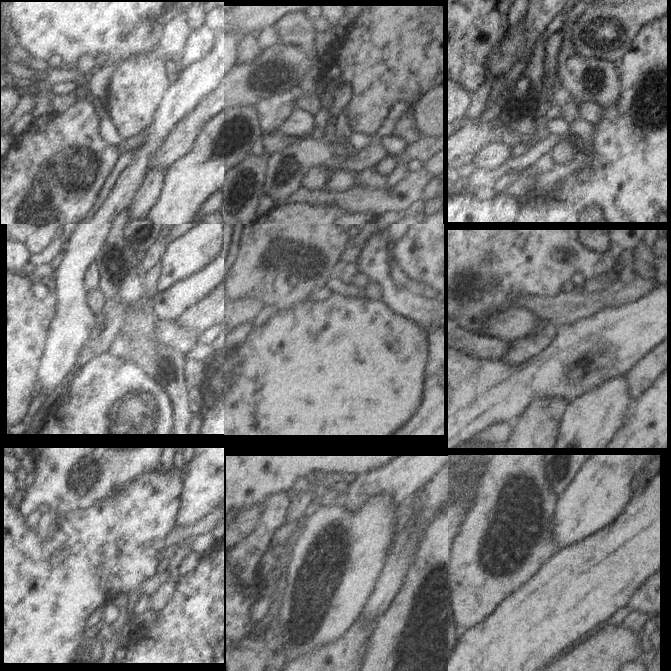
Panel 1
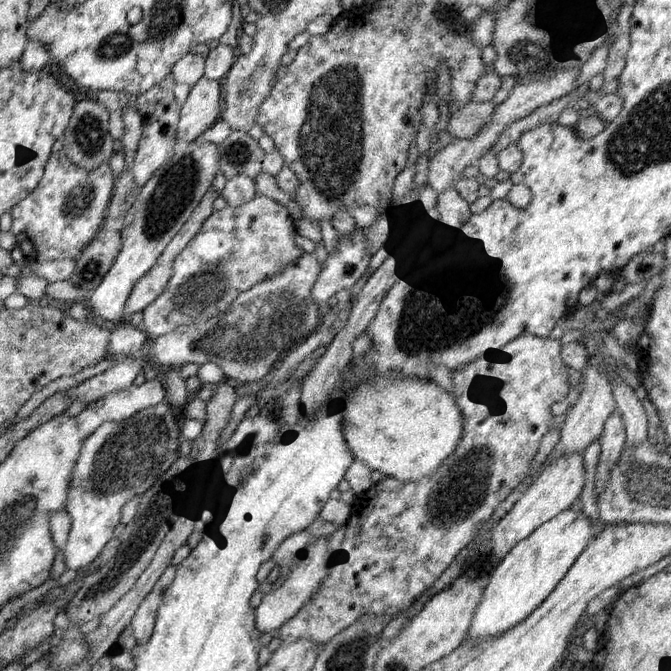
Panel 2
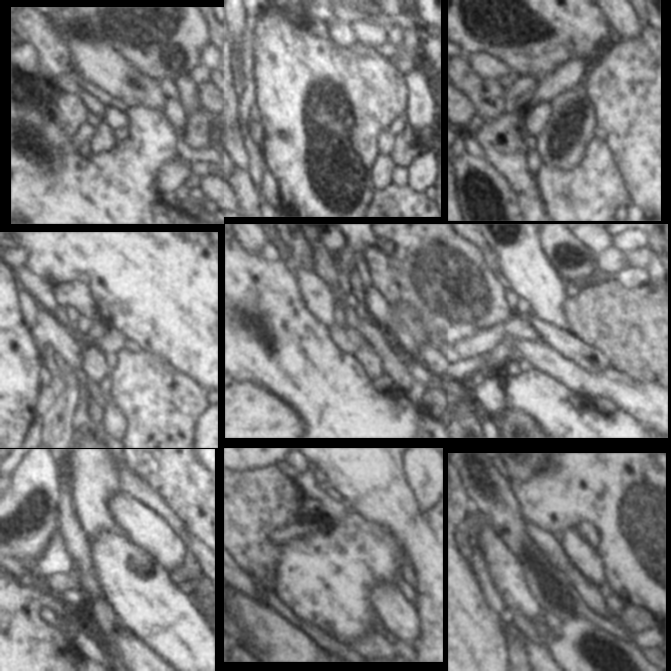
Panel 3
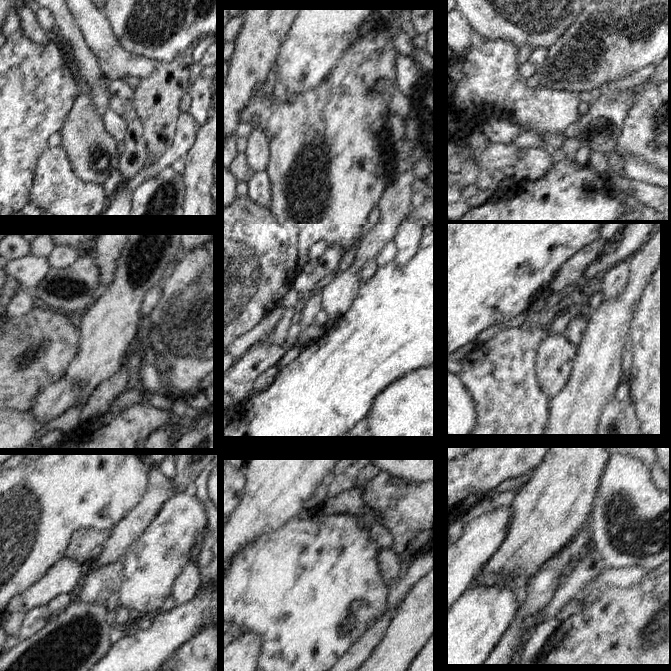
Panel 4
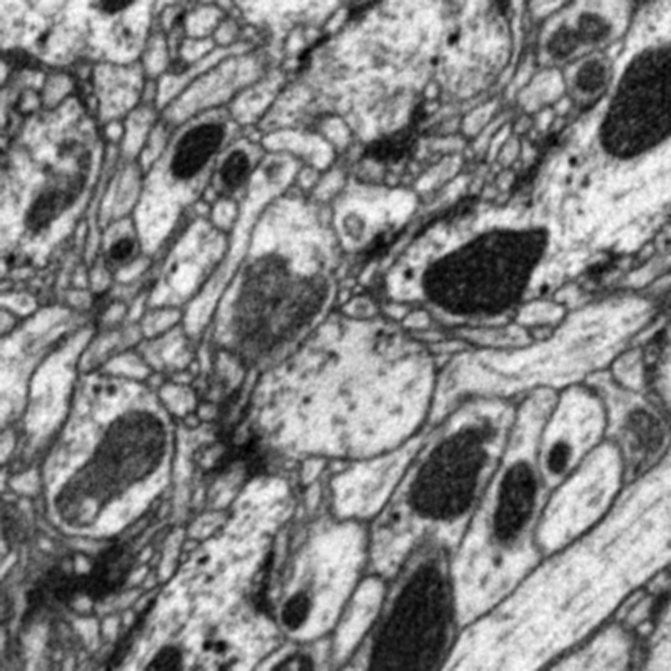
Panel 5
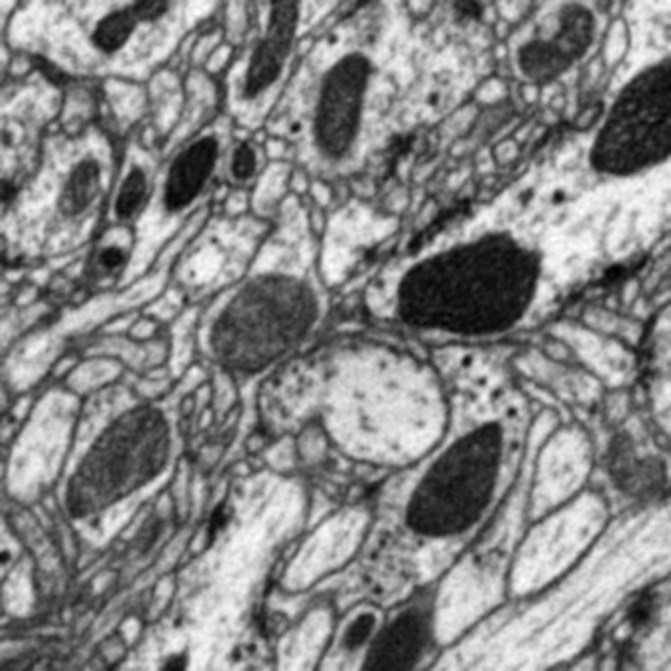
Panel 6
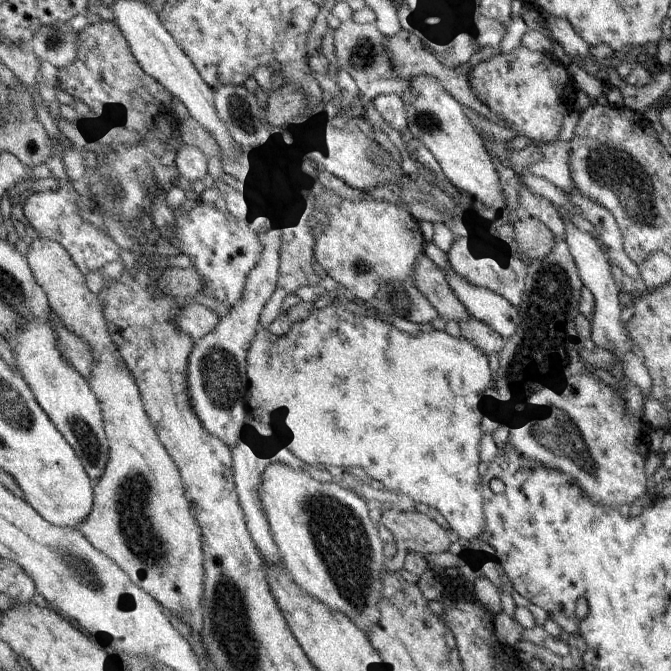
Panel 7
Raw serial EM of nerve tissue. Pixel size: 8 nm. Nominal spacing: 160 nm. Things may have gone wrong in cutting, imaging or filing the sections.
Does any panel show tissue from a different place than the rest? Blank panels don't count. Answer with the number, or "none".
none

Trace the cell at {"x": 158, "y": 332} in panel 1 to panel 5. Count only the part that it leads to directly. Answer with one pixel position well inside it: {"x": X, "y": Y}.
{"x": 130, "y": 366}

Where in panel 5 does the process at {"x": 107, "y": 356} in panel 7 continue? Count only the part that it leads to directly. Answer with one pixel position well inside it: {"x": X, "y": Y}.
{"x": 500, "y": 549}

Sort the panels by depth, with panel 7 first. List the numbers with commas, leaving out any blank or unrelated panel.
7, 1, 5, 6, 2, 3, 4

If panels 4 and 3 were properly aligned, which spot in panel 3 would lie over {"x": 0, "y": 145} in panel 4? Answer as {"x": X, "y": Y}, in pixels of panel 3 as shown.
{"x": 654, "y": 140}

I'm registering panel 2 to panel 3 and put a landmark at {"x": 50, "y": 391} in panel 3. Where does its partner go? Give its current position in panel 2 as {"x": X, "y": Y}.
{"x": 630, "y": 382}

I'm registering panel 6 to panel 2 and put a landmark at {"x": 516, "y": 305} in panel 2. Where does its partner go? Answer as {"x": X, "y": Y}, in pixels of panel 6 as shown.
{"x": 511, "y": 303}

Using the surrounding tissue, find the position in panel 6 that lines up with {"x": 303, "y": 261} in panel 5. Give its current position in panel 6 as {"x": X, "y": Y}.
{"x": 302, "y": 262}

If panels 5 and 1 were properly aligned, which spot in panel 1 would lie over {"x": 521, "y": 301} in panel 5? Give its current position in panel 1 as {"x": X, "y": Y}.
{"x": 520, "y": 312}

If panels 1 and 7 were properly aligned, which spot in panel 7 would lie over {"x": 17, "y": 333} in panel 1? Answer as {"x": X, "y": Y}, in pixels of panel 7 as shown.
{"x": 659, "y": 347}

